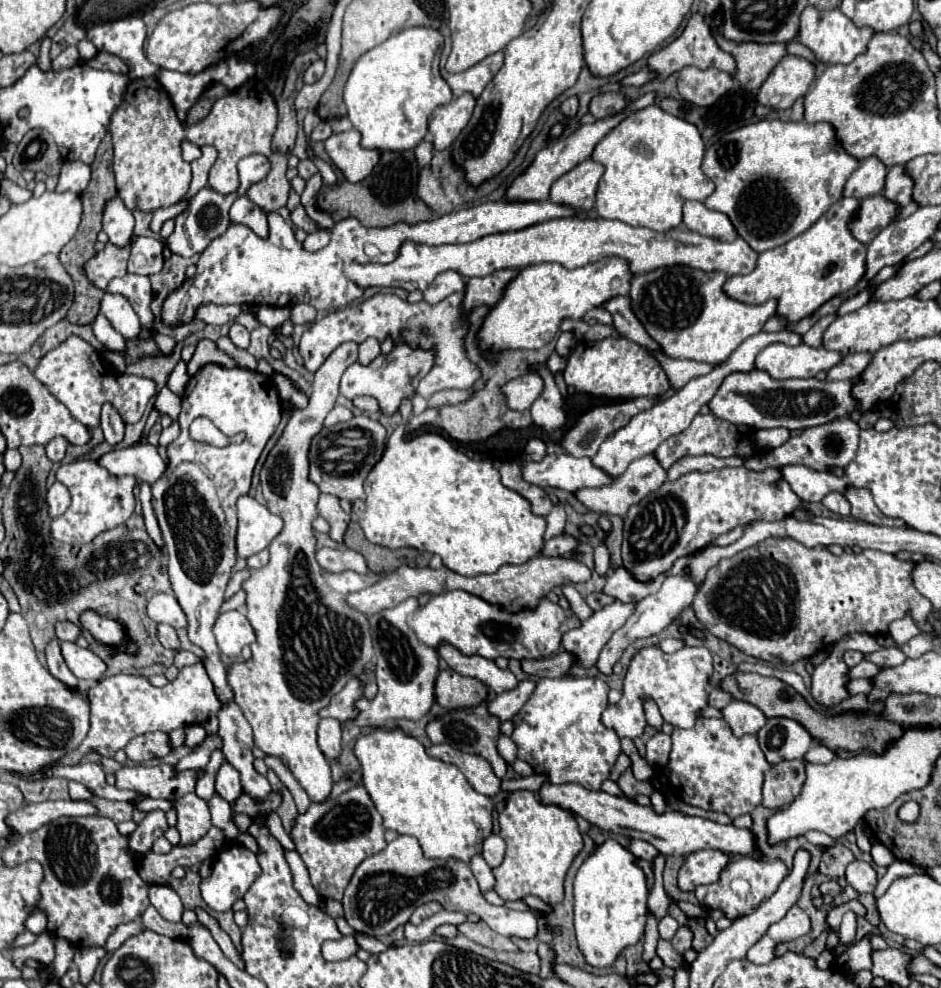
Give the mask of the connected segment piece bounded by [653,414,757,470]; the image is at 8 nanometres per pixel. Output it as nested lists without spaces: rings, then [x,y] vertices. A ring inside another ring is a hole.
[[[697,414],[695,420],[691,422],[691,426],[687,430],[683,430],[677,436],[667,438],[667,442],[663,442],[653,456],[657,458],[657,462],[669,470],[677,460],[685,458],[685,456],[697,456],[697,454],[711,454],[717,458],[727,458],[727,456],[739,456],[743,460],[751,458],[757,454],[757,440],[755,440],[755,430],[749,428],[741,428],[735,426],[723,418],[717,418],[713,414]]]

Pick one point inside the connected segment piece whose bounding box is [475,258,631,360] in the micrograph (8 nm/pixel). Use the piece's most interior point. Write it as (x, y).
(534, 303)

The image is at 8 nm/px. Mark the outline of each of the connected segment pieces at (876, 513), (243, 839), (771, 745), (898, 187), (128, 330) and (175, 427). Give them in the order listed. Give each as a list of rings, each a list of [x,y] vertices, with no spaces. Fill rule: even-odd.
[[[847,486],[843,496],[849,500],[851,504],[851,514],[863,522],[869,524],[877,524],[877,526],[905,526],[901,520],[891,520],[885,514],[881,514],[881,510],[875,506],[873,496],[869,490],[865,488],[855,488],[855,486]]]
[[[215,794],[215,796],[209,800],[209,810],[211,810],[211,822],[213,822],[213,826],[223,828],[223,832],[225,832],[227,838],[237,840],[239,844],[243,844],[243,846],[249,848],[251,852],[257,850],[255,840],[253,840],[249,834],[239,832],[239,830],[235,828],[233,820],[231,820],[231,806],[229,806],[227,802],[223,802],[223,798],[219,798],[219,796]]]
[[[769,718],[757,732],[757,738],[769,764],[801,760],[813,742],[813,736],[791,718]]]
[[[903,166],[887,168],[883,196],[897,206],[907,206],[911,202],[911,178],[903,174]]]
[[[105,292],[101,300],[101,312],[107,316],[111,326],[125,338],[135,338],[139,334],[139,328],[141,328],[139,318],[133,312],[127,298],[123,298],[121,294]]]
[[[175,420],[169,428],[165,428],[163,432],[161,432],[161,438],[159,438],[159,444],[161,446],[167,446],[169,442],[173,442],[177,436],[179,436],[179,432],[181,432],[181,426],[179,426],[179,422]]]

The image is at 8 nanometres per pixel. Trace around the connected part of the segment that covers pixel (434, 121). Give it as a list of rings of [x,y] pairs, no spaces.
[[[463,94],[455,98],[453,102],[439,106],[433,110],[429,118],[429,132],[433,136],[433,146],[437,150],[445,150],[453,144],[453,140],[459,136],[459,132],[467,126],[473,108],[475,108],[473,94]]]

